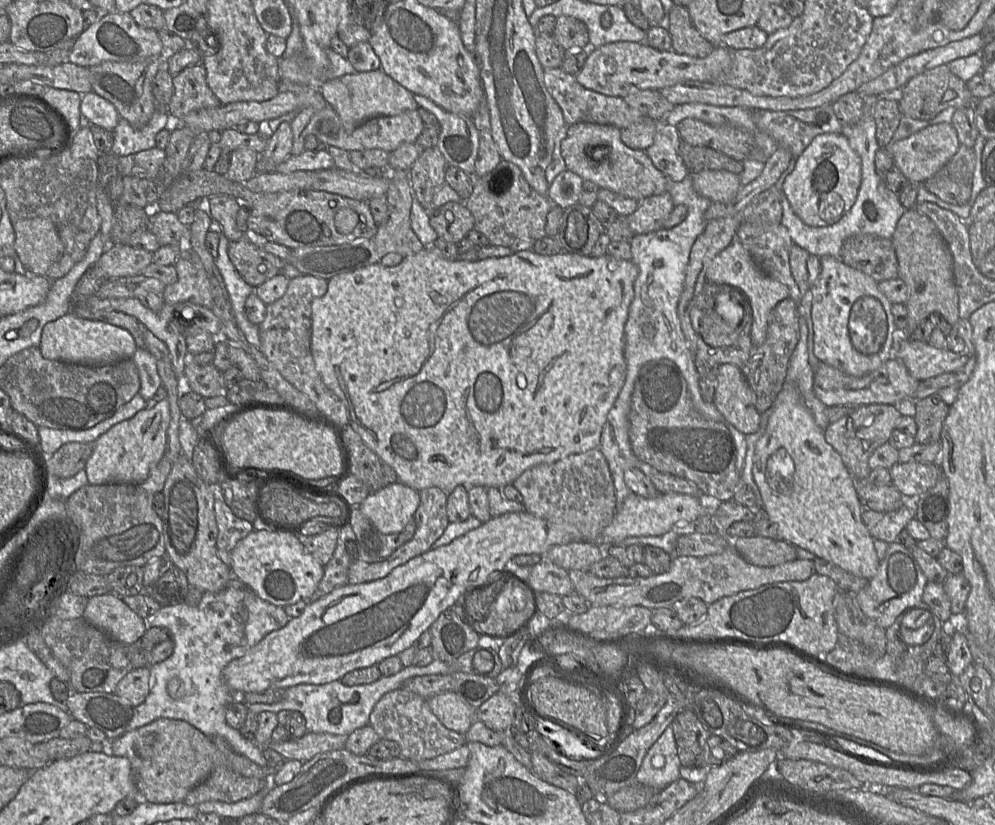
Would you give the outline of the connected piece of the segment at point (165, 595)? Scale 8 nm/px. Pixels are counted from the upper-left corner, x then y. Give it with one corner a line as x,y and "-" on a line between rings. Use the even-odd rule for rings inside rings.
172,565
153,585
143,586
140,594
151,596
160,606
171,606
184,602
189,587
185,573

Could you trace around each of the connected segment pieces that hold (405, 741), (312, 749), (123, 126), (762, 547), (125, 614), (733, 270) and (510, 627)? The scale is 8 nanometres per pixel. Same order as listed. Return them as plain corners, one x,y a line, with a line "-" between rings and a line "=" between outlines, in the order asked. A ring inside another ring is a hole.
398,688
386,693
374,706
369,725
380,739
393,740
400,746
400,757
411,761
432,759
466,744
465,734
447,729
432,713
427,701
418,694
=
307,732
301,738
281,743
270,742
267,748
278,752
284,760
298,760
305,763
318,754
345,748
348,736
=
157,104
157,109
152,115
149,122
142,128
133,128
129,122
120,117
120,120
113,130
114,142
111,148
111,152
119,156
127,156
140,151
148,150
156,147
155,137
157,133
164,128
169,128
174,121
165,109
159,109
=
755,535
731,539
733,547
749,563
772,567
797,559
796,547
784,540
=
114,593
89,598
82,617
126,646
136,642
146,632
143,619
=
738,238
713,259
706,271
706,280
714,284
728,285
746,295
752,311
751,341
753,345
761,346
766,340
770,313
780,301
790,296
788,287
764,274
=
515,579
504,580
502,590
482,622
481,634
506,636
522,626
532,611
533,599
530,591

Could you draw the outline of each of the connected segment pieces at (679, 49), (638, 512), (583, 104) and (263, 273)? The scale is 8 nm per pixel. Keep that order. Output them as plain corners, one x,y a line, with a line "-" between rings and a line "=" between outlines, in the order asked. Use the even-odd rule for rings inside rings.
672,6
668,32
672,38
672,51
678,54
705,58
715,49
697,30
686,7
=
631,492
617,510
612,522
602,532
602,546
608,555
608,546
617,545
627,537
660,536
676,524
690,522
702,515
707,515
698,497
680,493
659,494
655,498
644,498
=
561,67
544,69
544,82
549,93
561,108
567,126
588,122
613,125
623,129
647,117
639,110
630,107
621,97
606,96
583,87
574,75
566,73
=
244,238
230,241
228,254
237,272
250,286
256,288
281,274
286,263

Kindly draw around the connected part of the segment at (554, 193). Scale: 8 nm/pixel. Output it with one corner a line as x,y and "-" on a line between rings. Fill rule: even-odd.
567,169
559,173
550,183
547,192
547,196
553,206
566,209
579,203
583,181
579,175

